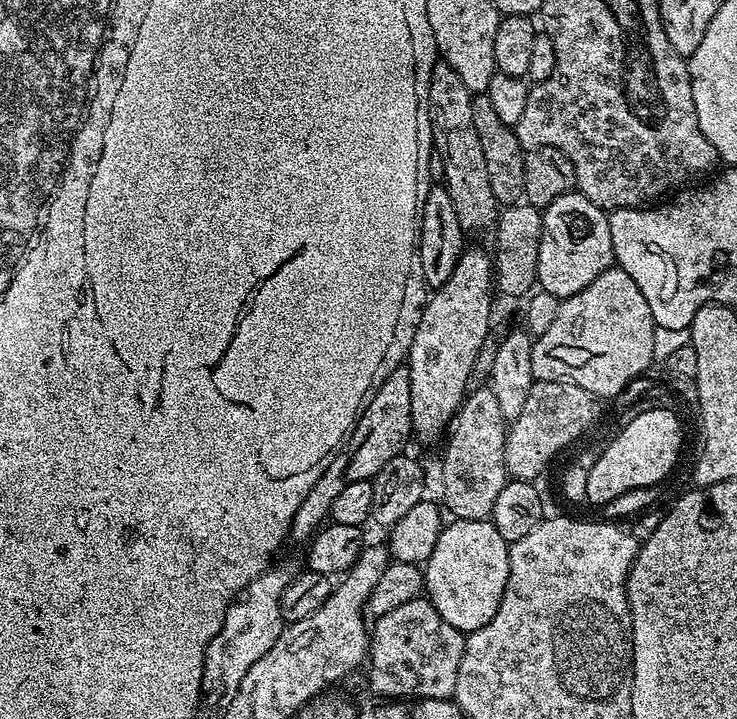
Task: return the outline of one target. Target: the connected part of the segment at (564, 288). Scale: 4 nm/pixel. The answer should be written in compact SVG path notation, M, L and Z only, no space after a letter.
M573 190L554 198L543 209L540 217L540 241L538 242L538 274L536 283L539 291L554 294L559 300L586 290L598 274L613 267L612 239L608 225L608 213L603 208L594 206L586 198Z

